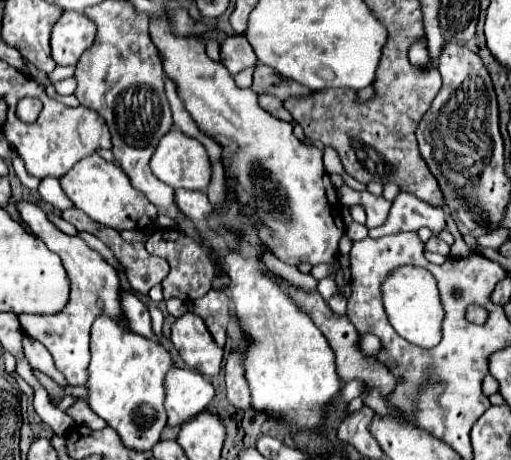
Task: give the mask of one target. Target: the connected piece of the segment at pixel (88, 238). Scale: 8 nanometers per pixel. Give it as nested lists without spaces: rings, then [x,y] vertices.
[[[78,232],[77,234],[81,239],[87,243],[91,249],[97,251],[103,259],[105,259],[109,264],[111,264],[117,270],[123,270],[123,267],[119,261],[114,257],[111,250],[95,235],[91,235],[87,232]]]

